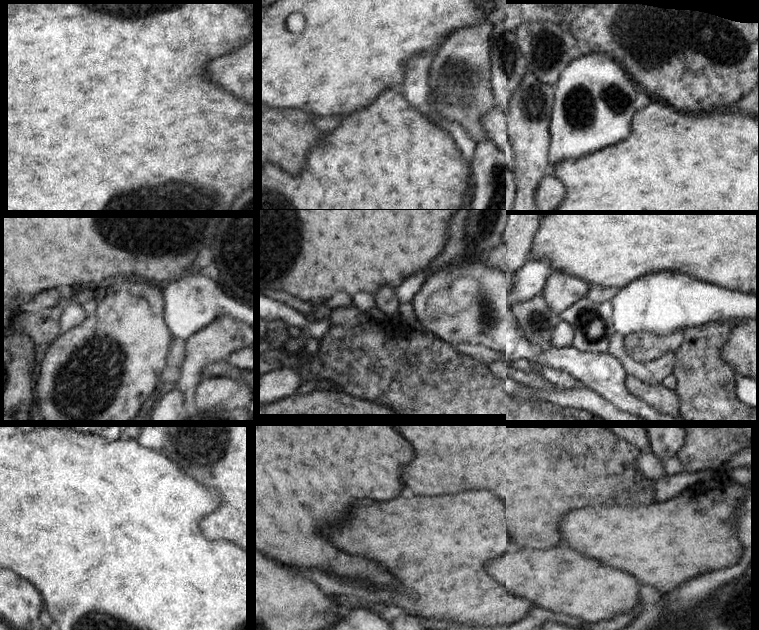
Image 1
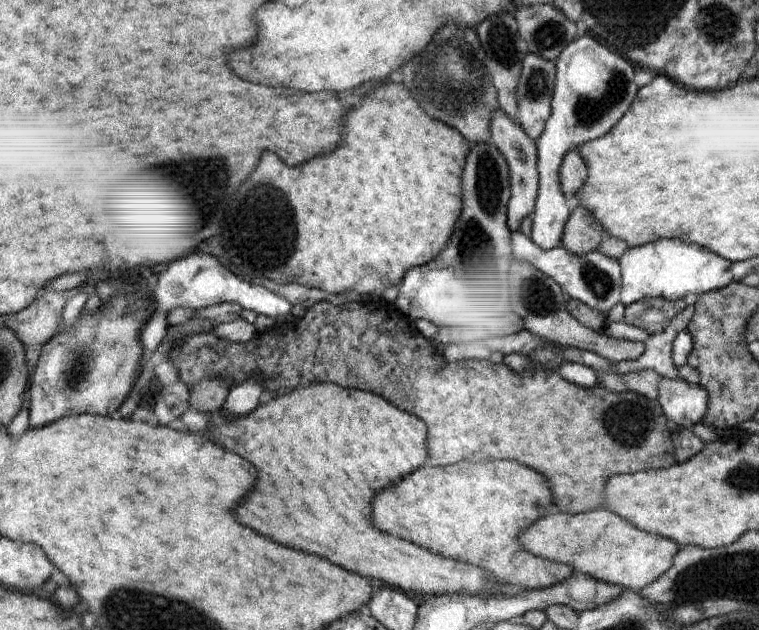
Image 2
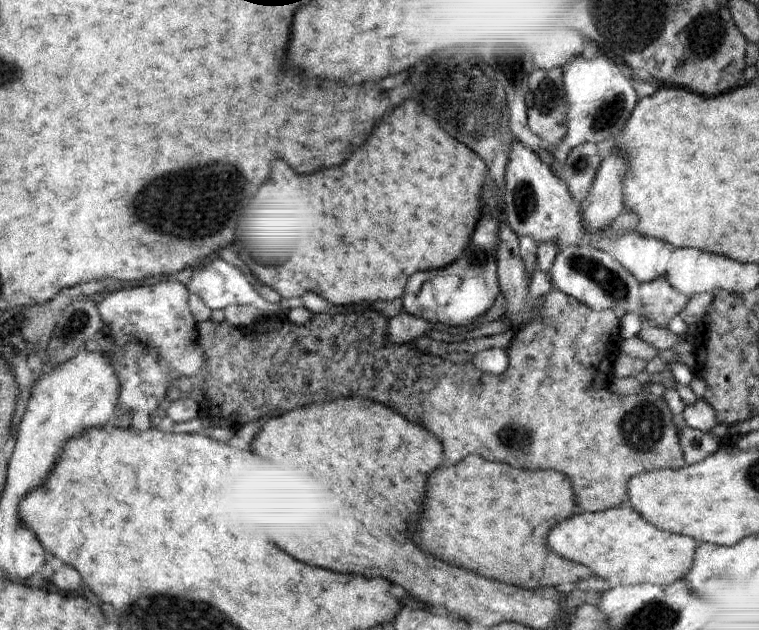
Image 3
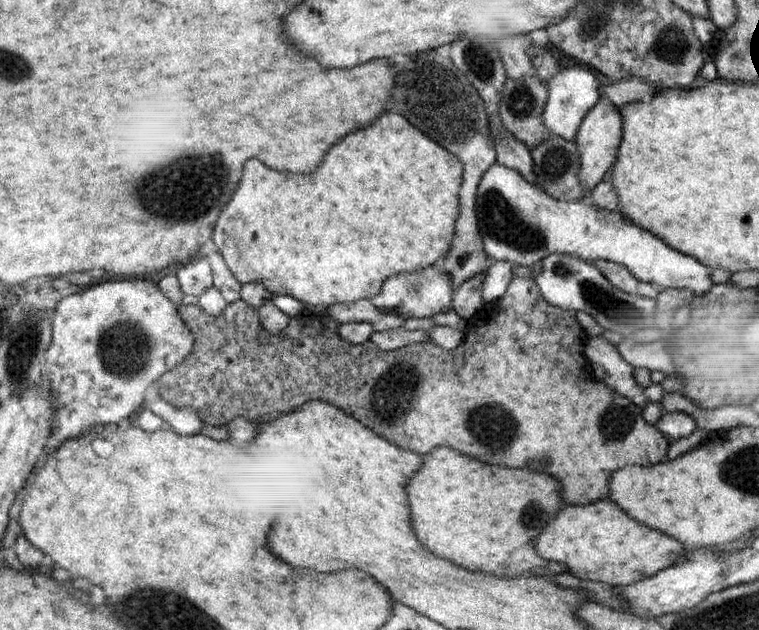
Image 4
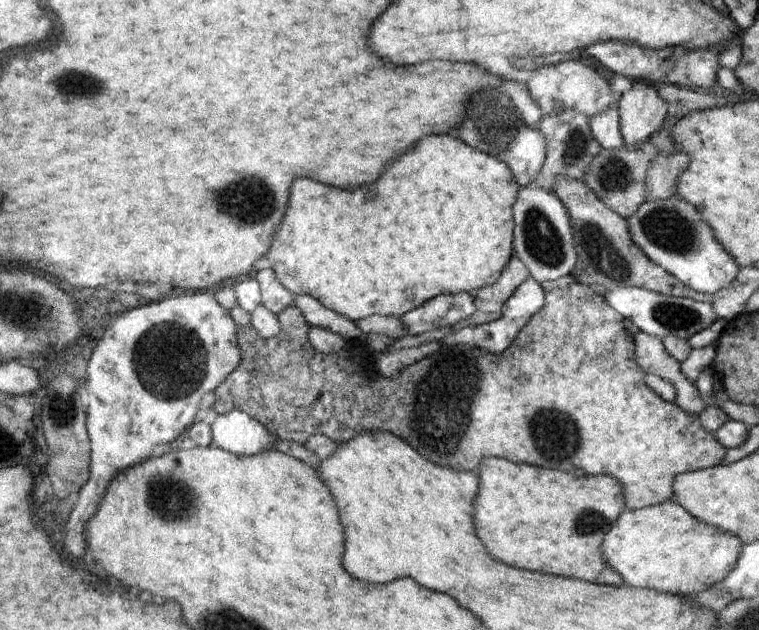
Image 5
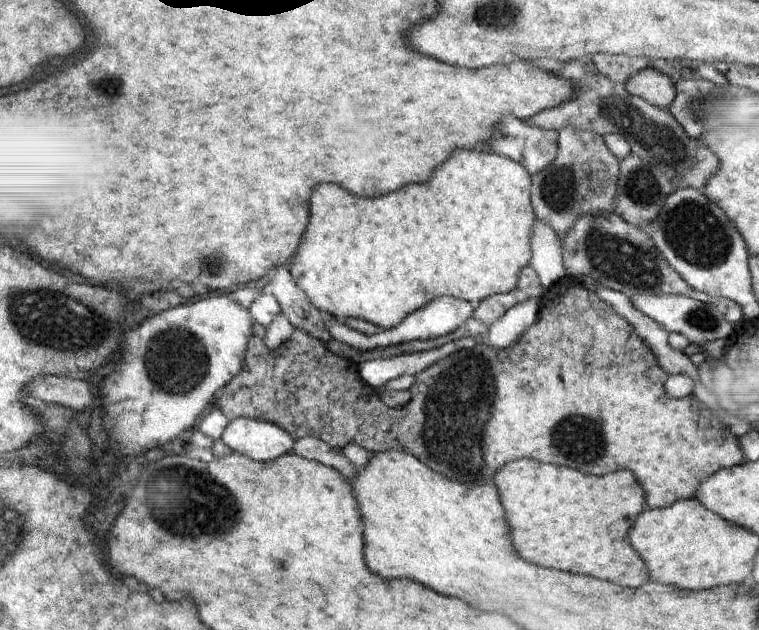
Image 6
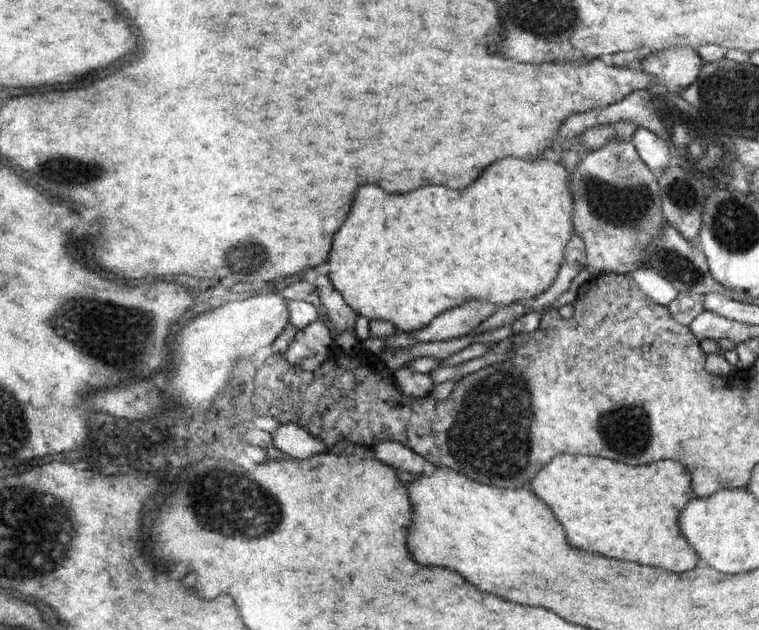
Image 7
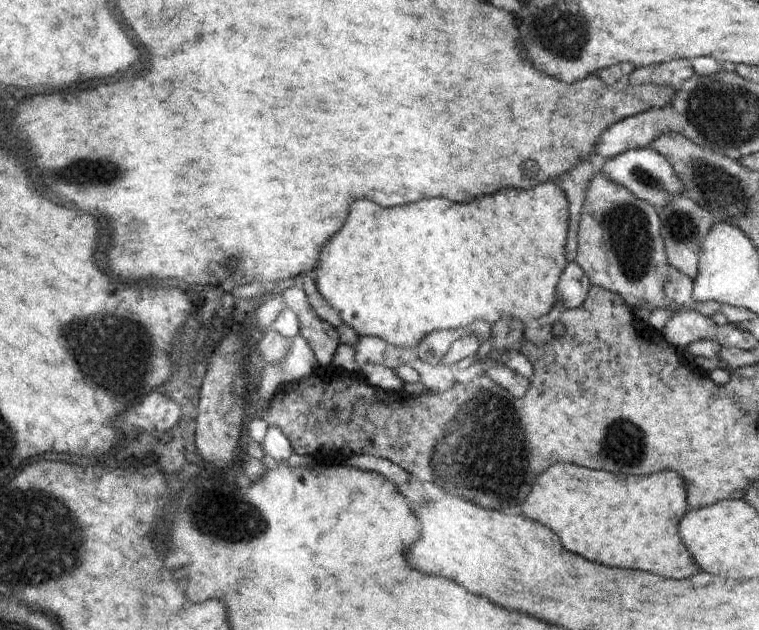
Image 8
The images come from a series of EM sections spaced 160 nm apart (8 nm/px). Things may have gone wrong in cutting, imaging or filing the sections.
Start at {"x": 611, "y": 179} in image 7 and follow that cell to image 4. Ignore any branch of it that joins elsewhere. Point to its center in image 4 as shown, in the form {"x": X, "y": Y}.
{"x": 523, "y": 107}

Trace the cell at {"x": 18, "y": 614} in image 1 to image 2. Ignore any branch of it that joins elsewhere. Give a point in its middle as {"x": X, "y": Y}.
{"x": 21, "y": 566}

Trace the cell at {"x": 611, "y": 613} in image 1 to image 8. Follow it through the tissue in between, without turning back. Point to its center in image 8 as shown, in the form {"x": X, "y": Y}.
{"x": 732, "y": 540}

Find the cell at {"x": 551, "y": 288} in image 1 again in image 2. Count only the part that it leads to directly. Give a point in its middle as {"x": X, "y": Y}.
{"x": 584, "y": 234}

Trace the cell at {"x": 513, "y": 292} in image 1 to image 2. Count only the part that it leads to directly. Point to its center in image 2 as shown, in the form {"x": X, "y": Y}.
{"x": 595, "y": 88}

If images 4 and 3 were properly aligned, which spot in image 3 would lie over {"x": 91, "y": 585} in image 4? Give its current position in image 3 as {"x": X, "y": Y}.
{"x": 132, "y": 597}

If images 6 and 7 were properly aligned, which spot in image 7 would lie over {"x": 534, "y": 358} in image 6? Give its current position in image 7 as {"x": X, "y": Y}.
{"x": 556, "y": 350}

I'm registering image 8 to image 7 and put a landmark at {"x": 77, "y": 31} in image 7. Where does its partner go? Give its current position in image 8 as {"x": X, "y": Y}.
{"x": 59, "y": 33}

